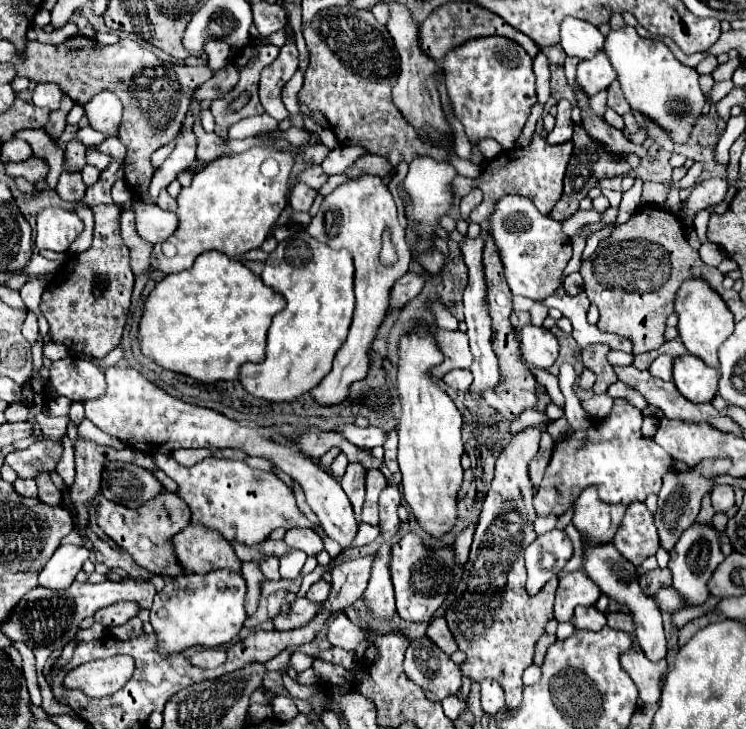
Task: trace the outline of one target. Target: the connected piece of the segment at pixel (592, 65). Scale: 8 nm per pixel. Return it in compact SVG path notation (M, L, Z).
M598 53L596 57L588 59L588 61L580 61L578 63L578 73L576 73L576 85L588 95L596 95L598 91L606 89L612 81L616 79L616 73L610 65L610 59L606 57L606 53Z

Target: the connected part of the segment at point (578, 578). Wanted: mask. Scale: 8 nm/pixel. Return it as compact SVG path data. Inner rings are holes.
M572 571L560 579L554 601L554 619L570 621L574 617L574 609L578 605L590 607L596 605L600 597L598 585L582 571Z

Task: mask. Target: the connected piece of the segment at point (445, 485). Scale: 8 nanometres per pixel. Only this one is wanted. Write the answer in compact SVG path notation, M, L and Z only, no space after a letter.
M416 327L416 331L412 331L410 335L402 337L400 341L400 363L398 363L398 391L400 391L400 401L402 401L402 421L398 427L398 437L400 437L400 445L398 445L398 465L402 471L402 493L404 499L414 515L414 519L418 521L418 525L434 539L442 539L454 525L458 519L458 491L462 487L462 465L460 465L460 457L464 453L462 447L462 439L460 439L460 427L462 427L462 415L456 409L456 405L452 403L452 399L434 385L434 381L430 379L430 369L440 365L444 361L442 351L436 347L434 337L430 335L428 327Z

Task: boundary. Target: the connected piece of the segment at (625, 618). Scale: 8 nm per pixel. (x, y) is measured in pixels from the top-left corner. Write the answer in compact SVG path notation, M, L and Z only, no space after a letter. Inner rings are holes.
M614 611L614 613L606 613L608 617L608 627L612 629L618 629L618 631L626 631L626 633L634 633L634 623L632 623L632 617L622 613L622 611Z

